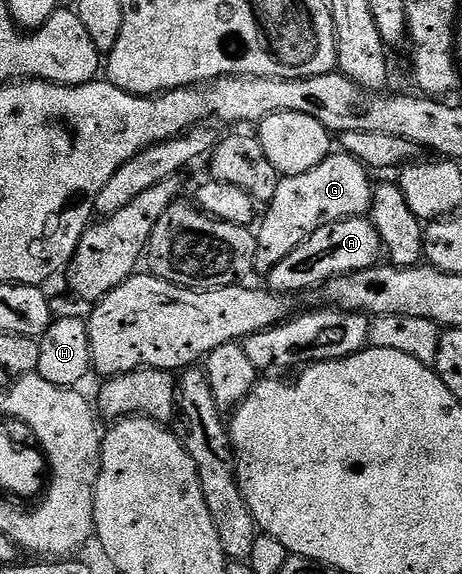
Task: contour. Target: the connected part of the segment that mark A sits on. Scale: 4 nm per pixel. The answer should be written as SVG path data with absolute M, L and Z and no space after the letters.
M369 218L338 219L334 223L324 225L312 233L280 265L276 265L268 272L269 290L277 291L280 295L293 296L294 291L306 291L309 287L321 288L329 279L335 279L338 275L351 275L357 271L367 271L375 266L383 254L382 242L378 231Z

